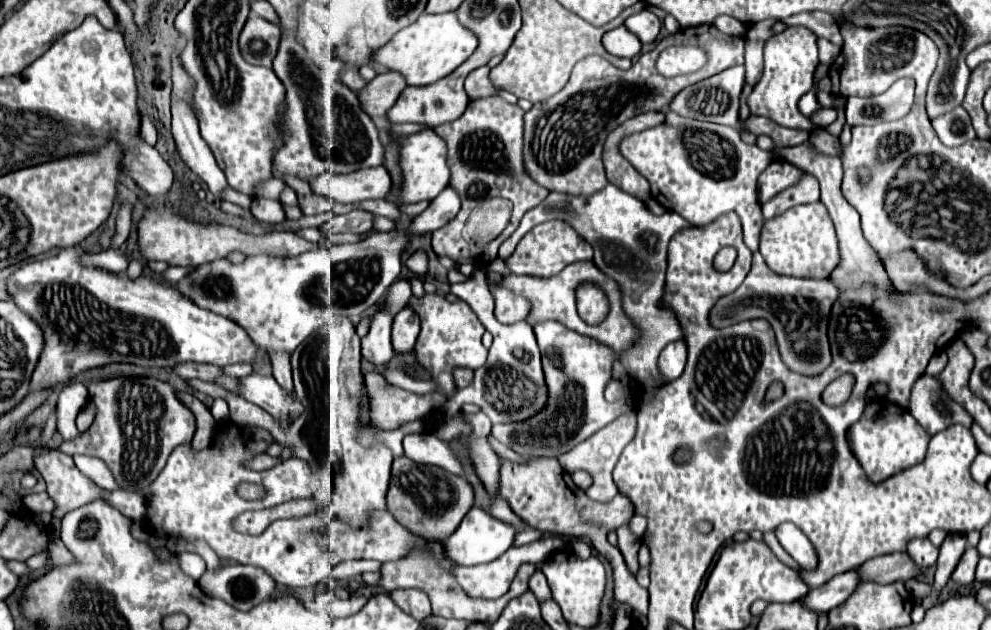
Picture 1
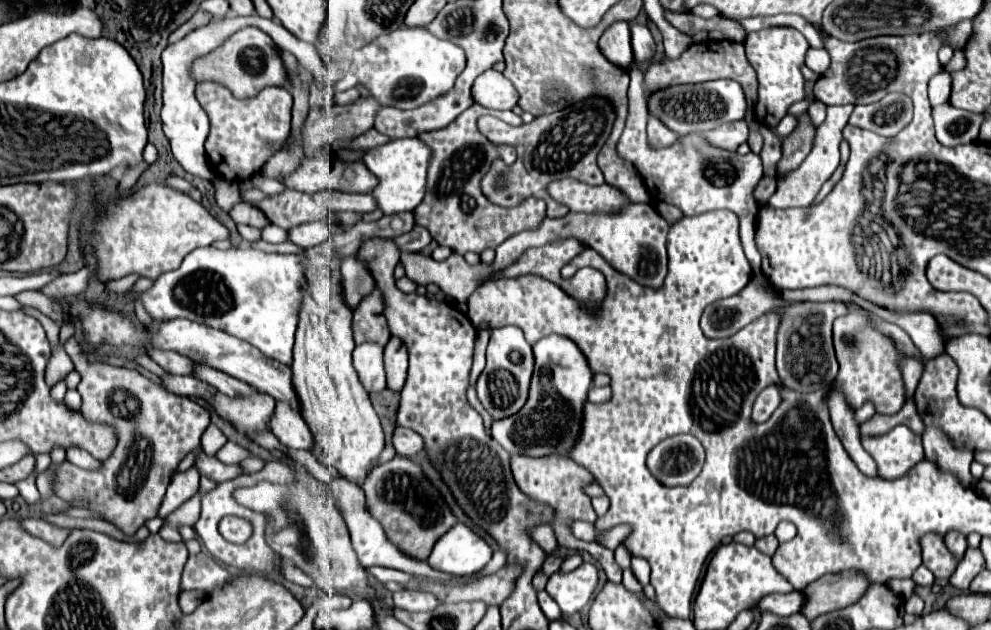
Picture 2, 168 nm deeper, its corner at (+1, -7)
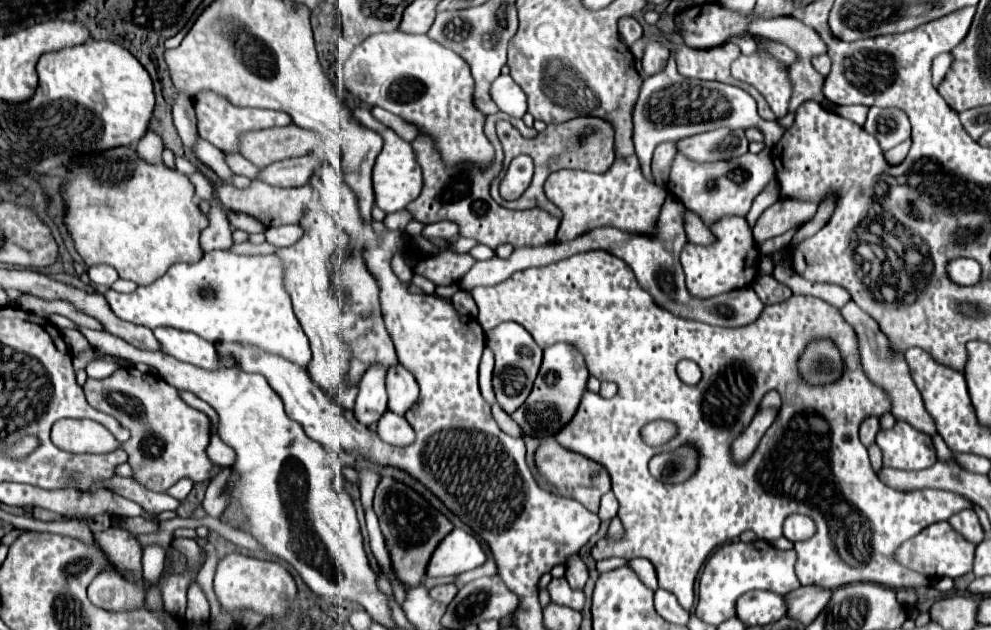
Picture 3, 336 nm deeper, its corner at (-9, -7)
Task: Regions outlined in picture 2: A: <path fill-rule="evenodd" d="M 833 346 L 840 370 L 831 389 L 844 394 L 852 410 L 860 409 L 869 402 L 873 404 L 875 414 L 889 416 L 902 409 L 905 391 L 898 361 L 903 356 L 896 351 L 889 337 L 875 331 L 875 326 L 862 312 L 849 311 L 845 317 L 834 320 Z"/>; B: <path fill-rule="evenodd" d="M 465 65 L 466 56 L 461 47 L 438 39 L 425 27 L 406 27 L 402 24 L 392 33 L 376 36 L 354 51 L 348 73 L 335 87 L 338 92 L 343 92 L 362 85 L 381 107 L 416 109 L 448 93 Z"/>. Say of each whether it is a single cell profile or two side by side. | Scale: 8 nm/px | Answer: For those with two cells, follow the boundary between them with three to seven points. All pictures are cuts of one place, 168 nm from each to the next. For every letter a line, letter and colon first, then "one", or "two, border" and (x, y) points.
A: one
B: one

